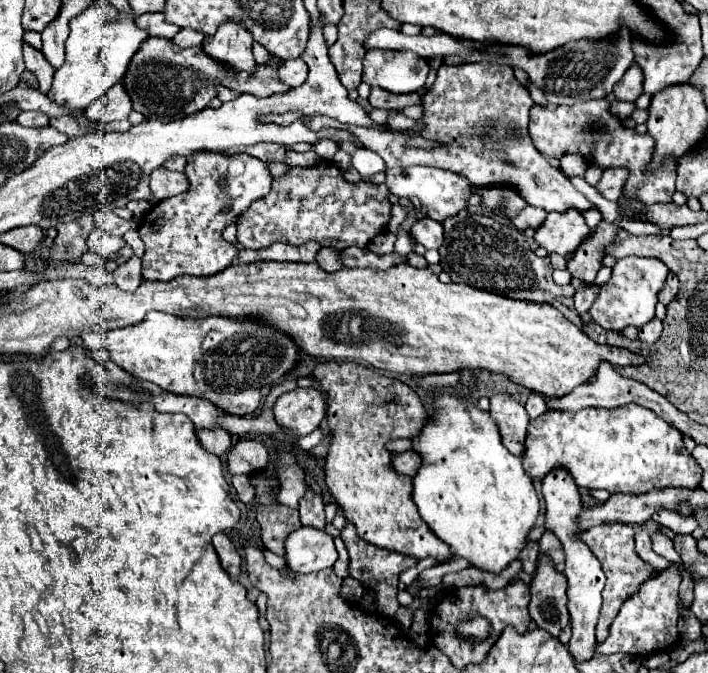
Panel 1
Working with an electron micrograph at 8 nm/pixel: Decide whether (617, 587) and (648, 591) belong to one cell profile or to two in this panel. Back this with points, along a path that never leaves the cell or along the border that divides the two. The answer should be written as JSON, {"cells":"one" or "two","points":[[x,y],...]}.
{"cells":"two","points":[[610,626],[621,609],[622,603],[632,593],[635,593],[635,590],[638,590],[638,587],[648,577],[654,576],[655,570]]}

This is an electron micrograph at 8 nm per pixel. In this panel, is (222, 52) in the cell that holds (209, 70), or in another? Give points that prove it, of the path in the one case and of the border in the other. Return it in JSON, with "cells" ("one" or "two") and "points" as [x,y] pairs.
{"cells":"two","points":[[201,48],[208,57],[236,73],[246,72],[252,74],[258,66]]}

